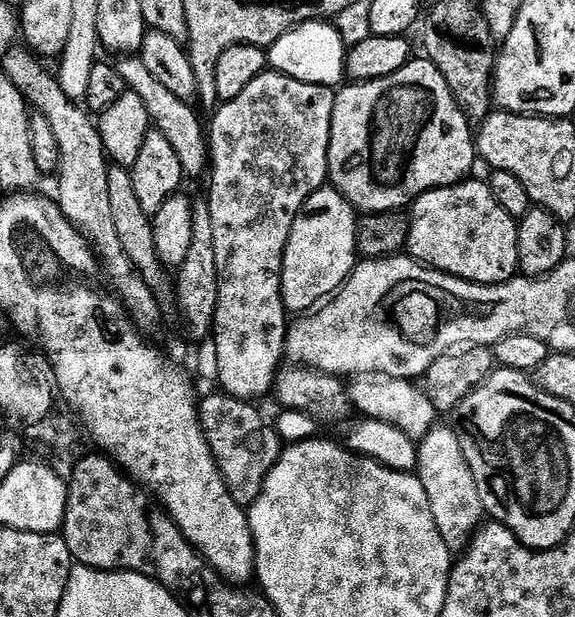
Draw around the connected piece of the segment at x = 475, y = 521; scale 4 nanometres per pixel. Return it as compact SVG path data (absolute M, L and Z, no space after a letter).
M437 425L426 438L419 440L418 474L426 489L426 497L430 497L430 513L434 513L434 525L438 525L438 533L442 533L442 541L446 541L446 545L453 553L463 552L472 542L473 535L485 522L486 512L478 497L478 485L474 485L474 473L470 473L470 465L466 465L462 445L458 445L458 437L451 426Z

